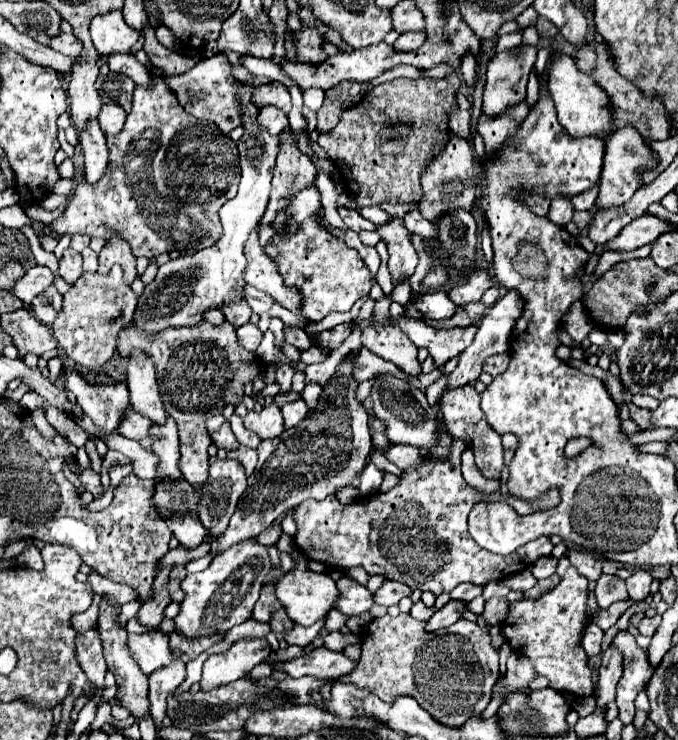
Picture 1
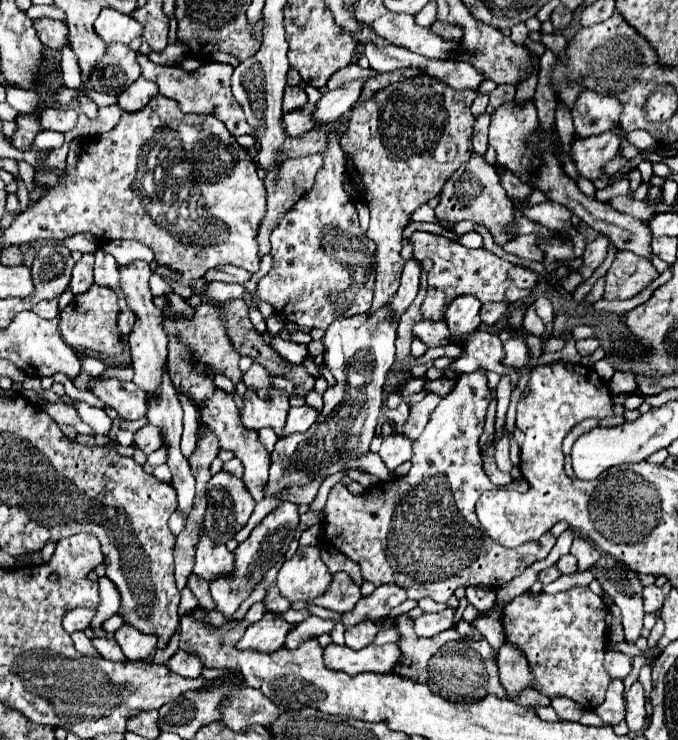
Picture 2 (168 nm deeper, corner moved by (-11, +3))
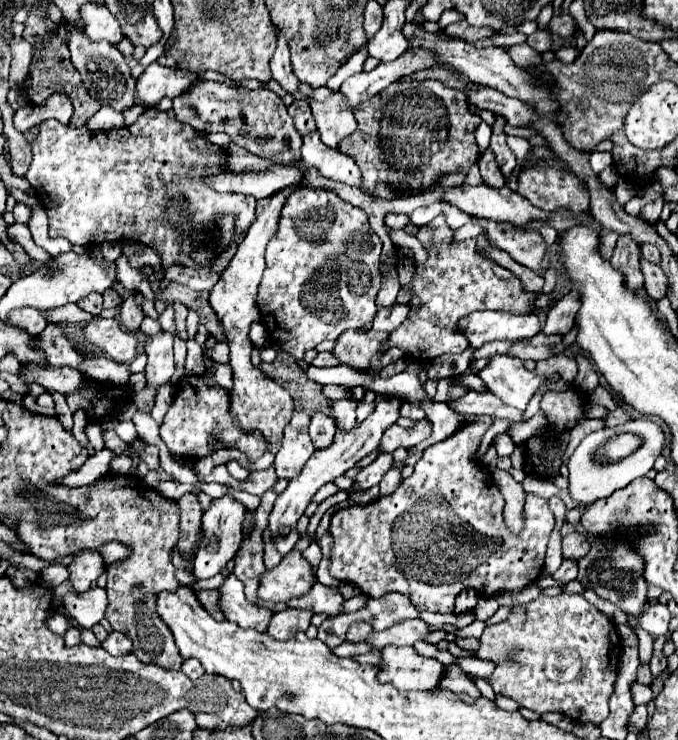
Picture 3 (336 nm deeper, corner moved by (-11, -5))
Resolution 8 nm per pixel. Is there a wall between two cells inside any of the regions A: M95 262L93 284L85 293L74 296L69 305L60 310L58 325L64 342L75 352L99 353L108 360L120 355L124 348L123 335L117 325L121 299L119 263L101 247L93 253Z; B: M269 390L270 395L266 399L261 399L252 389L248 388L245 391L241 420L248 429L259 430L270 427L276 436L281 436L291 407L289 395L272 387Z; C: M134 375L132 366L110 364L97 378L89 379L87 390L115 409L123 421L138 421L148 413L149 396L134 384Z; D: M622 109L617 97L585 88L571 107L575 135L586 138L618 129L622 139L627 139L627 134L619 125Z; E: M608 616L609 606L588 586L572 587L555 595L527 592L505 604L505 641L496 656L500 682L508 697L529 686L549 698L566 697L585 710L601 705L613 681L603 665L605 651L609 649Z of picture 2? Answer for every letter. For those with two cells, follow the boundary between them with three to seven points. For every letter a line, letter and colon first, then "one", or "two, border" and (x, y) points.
A: two, border (94, 284), (107, 286), (120, 292)
B: one
C: two, border (98, 377), (115, 378), (132, 382)
D: one
E: two, border (505, 641), (512, 642), (527, 660), (535, 677), (535, 682), (529, 686)

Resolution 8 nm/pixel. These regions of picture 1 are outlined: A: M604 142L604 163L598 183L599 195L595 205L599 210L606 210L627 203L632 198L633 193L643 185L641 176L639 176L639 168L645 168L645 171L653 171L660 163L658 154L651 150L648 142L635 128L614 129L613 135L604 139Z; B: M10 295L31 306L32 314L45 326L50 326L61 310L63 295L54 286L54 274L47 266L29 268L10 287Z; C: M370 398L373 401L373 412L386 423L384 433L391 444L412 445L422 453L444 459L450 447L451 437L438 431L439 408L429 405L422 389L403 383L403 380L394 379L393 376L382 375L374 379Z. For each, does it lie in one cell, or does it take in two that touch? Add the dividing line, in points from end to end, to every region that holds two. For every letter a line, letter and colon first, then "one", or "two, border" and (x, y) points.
A: one
B: two, border (53, 285), (49, 285), (35, 295), (29, 302), (30, 304)
C: one

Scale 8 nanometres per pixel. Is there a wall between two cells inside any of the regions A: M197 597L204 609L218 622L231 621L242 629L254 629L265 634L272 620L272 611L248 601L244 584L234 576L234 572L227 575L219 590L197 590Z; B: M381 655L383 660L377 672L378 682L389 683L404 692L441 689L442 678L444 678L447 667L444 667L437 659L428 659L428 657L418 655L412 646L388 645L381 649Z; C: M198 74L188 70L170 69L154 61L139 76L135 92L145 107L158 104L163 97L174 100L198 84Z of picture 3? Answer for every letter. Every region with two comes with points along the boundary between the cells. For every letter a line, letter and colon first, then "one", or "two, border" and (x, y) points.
A: two, border (219, 590), (219, 607), (225, 619)
B: one
C: one

